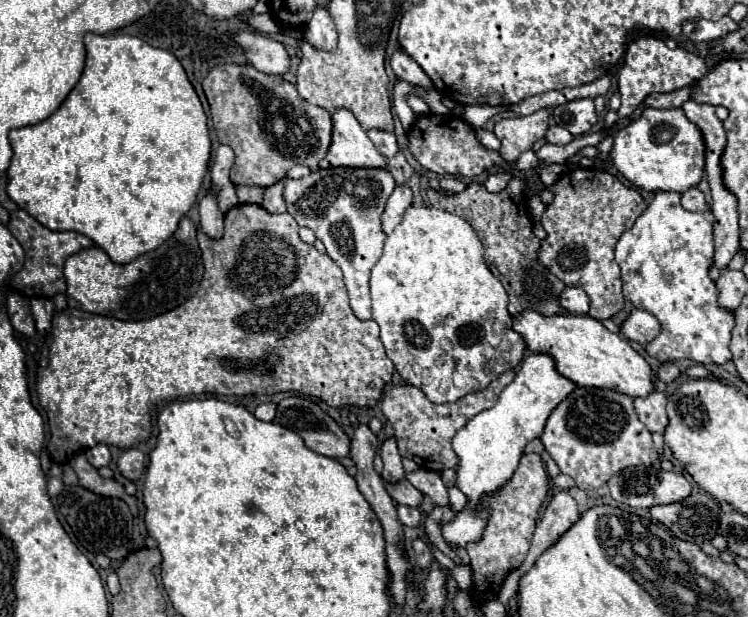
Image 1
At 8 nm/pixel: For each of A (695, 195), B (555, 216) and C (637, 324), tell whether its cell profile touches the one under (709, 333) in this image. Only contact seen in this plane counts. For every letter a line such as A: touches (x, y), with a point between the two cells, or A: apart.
A: touches (690, 210)
B: touches (614, 253)
C: touches (655, 318)

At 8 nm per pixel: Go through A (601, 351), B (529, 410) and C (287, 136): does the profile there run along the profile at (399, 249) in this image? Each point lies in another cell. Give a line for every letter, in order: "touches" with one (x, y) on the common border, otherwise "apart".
A: touches (519, 334)
B: touches (521, 361)
C: apart

